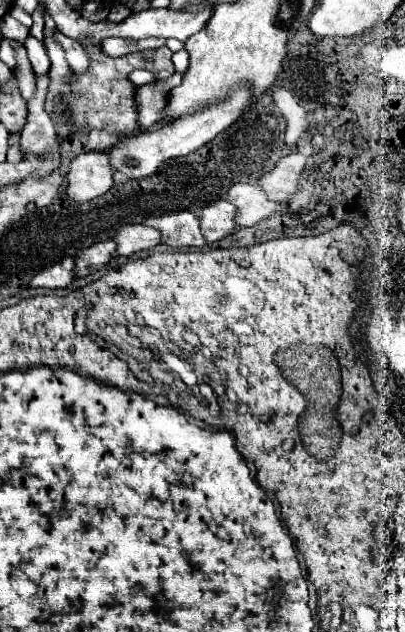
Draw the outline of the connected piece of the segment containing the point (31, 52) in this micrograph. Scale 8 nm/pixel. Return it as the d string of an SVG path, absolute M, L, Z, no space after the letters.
M29 35L27 41L25 41L25 49L27 49L27 57L29 57L31 65L33 65L33 75L35 77L45 75L47 69L49 69L49 57L45 53L43 41L37 41L35 37Z

